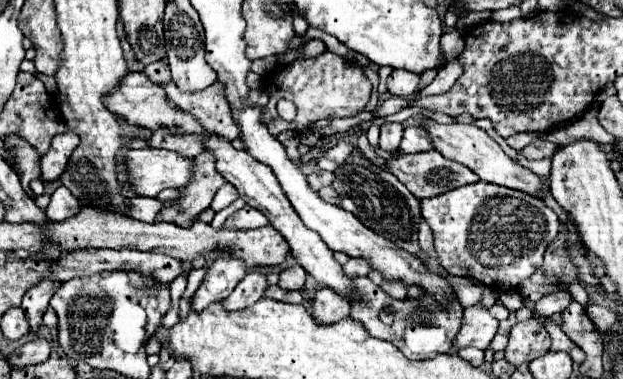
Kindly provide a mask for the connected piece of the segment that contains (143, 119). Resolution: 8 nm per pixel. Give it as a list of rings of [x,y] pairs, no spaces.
[[[144,73],[126,75],[126,79],[122,81],[122,87],[118,91],[114,91],[114,97],[106,99],[106,107],[110,107],[110,111],[122,115],[122,119],[126,119],[128,123],[140,125],[140,127],[146,127],[152,131],[156,131],[158,127],[170,127],[170,129],[182,129],[182,131],[190,131],[190,133],[206,133],[196,119],[182,115],[182,111],[178,111],[178,107],[170,107],[170,103],[166,103],[166,99],[162,99],[162,89],[156,83],[152,83]]]

